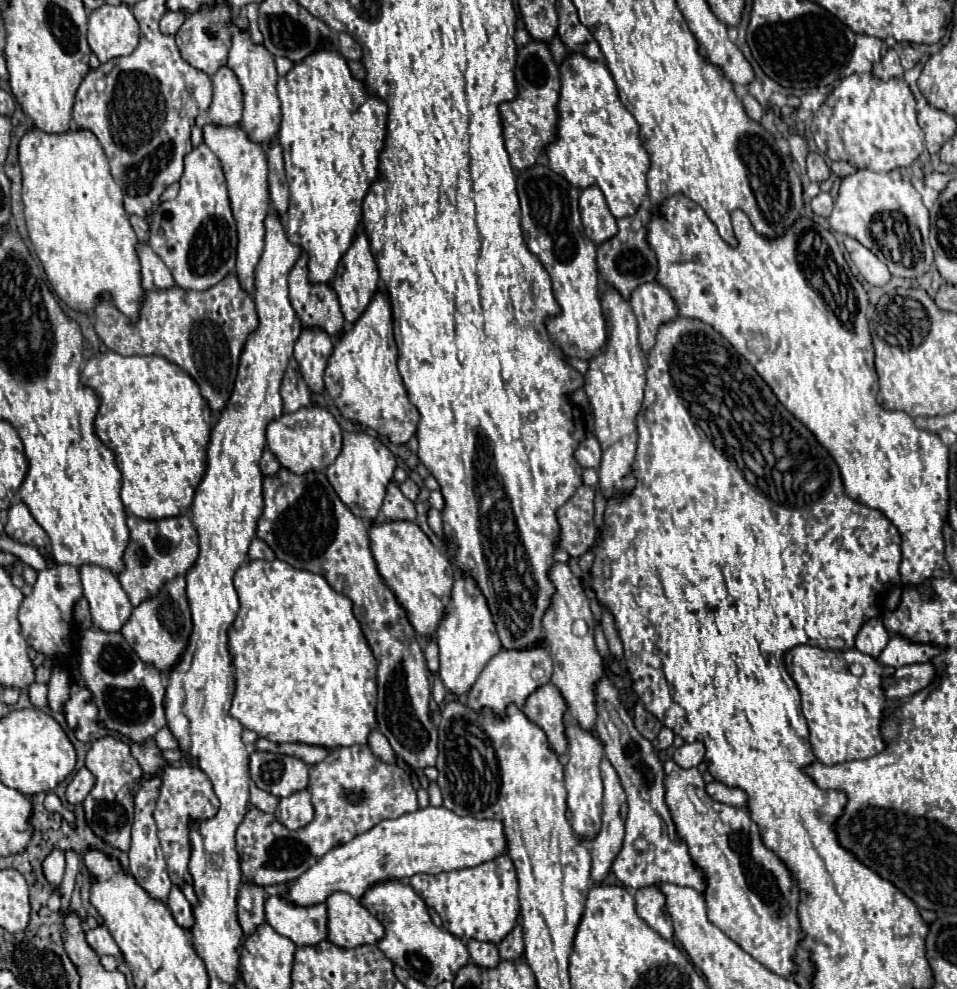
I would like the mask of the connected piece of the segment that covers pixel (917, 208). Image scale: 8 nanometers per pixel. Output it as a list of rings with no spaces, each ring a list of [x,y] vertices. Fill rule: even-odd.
[[[859,169],[855,175],[843,177],[833,213],[829,215],[829,225],[833,231],[867,245],[895,277],[917,279],[933,267],[933,251],[927,241],[929,211],[909,181],[869,169]]]

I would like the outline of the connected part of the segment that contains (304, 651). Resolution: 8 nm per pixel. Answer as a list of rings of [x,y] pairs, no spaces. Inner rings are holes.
[[[251,559],[245,561],[233,577],[235,583],[235,591],[239,595],[239,613],[231,625],[231,629],[227,631],[227,639],[229,639],[229,653],[233,659],[233,669],[235,669],[235,693],[233,693],[233,703],[229,709],[229,715],[235,717],[245,729],[255,731],[259,737],[265,737],[269,741],[275,743],[307,743],[307,745],[321,745],[327,749],[335,749],[335,747],[351,747],[355,743],[367,743],[367,735],[375,725],[375,705],[377,705],[377,661],[361,633],[361,625],[359,621],[353,617],[353,603],[349,597],[333,591],[329,587],[329,583],[325,581],[323,575],[311,573],[311,571],[303,571],[303,569],[295,569],[289,563],[281,561],[281,559],[273,559],[273,561],[265,561],[265,559]]]

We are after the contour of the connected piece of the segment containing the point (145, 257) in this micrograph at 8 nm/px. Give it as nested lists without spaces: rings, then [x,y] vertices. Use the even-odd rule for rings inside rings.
[[[137,243],[137,255],[141,261],[141,283],[143,289],[169,289],[175,285],[171,271],[163,261],[153,253],[149,245]]]

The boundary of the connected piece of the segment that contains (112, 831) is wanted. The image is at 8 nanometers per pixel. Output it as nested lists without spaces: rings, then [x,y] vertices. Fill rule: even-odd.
[[[101,737],[87,751],[87,769],[95,775],[95,787],[83,801],[87,825],[113,847],[127,851],[131,843],[131,825],[133,825],[133,799],[139,791],[141,767],[131,757],[129,747],[117,737]]]

